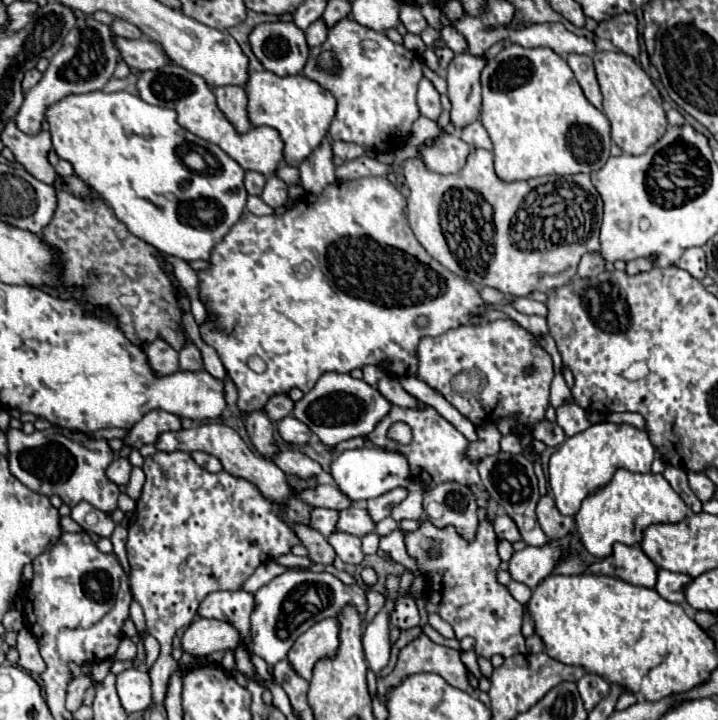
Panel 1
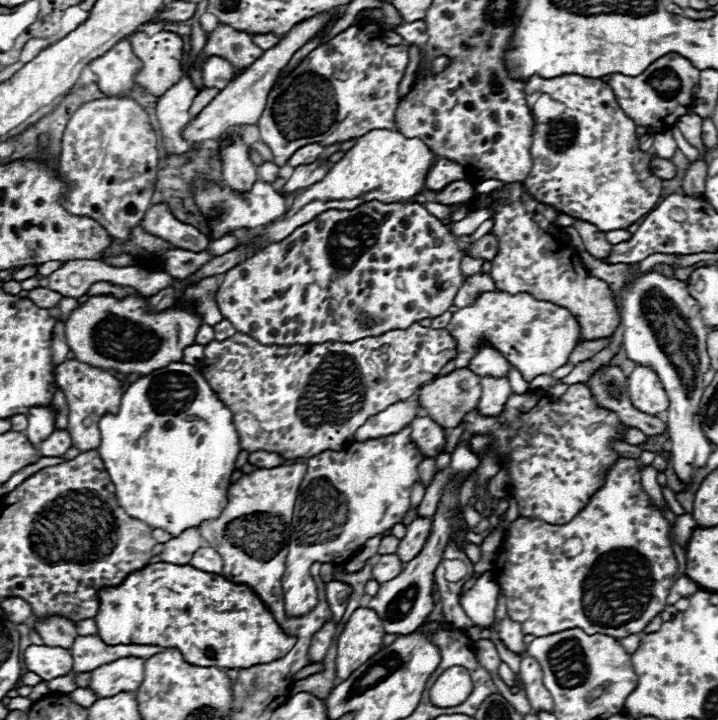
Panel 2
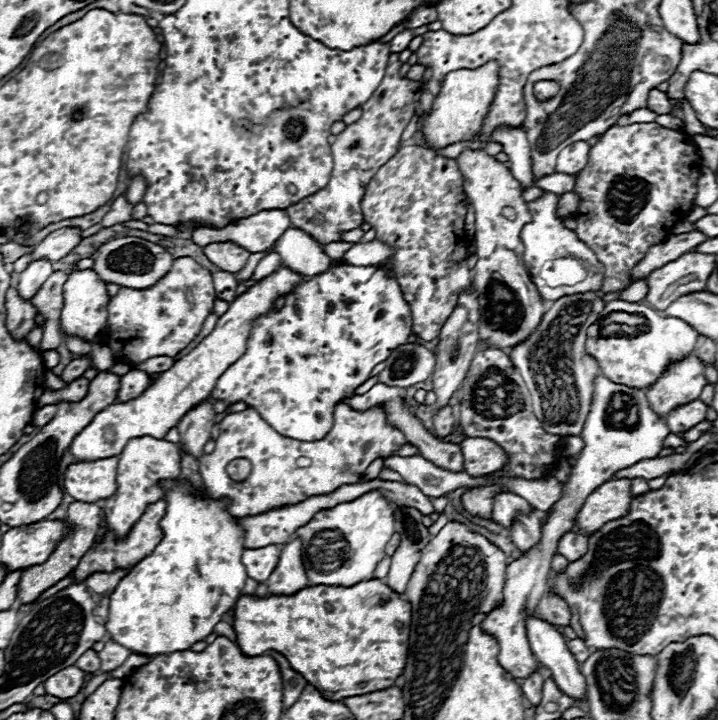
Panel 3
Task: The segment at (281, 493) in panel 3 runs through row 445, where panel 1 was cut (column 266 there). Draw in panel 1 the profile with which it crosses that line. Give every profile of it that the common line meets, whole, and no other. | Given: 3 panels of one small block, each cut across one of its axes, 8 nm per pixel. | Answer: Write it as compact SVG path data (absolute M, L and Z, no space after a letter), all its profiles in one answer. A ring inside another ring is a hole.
M368 176L368 178L356 178L356 180L334 180L324 188L322 194L304 194L296 204L286 210L284 214L272 214L272 216L254 216L250 212L244 212L240 220L232 226L232 230L224 236L224 240L212 250L210 256L210 268L204 272L198 272L200 276L200 298L204 298L206 310L216 314L216 322L202 324L200 334L202 340L216 348L228 376L234 380L238 388L238 410L250 412L256 408L264 408L266 402L276 394L288 394L292 388L300 388L304 394L310 392L316 384L316 380L324 372L342 372L350 374L354 368L364 368L366 364L382 368L386 374L404 378L404 376L416 376L418 368L418 342L424 336L440 336L452 328L468 326L468 324L480 324L480 314L488 312L488 302L482 300L478 290L466 282L464 278L452 274L446 270L440 262L436 262L416 240L412 234L408 220L406 220L406 198L400 194L396 184L392 184L386 176ZM424 316L428 320L426 326L416 326L416 318ZM250 356L260 356L266 362L266 372L256 374L246 366L246 360Z

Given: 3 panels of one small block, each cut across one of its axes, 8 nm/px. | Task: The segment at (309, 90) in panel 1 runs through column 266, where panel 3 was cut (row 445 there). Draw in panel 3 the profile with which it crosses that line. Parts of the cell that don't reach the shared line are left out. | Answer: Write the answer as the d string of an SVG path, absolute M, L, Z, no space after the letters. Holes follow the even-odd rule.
M280 266L280 270L276 270L274 274L250 286L246 294L230 302L228 312L218 318L216 328L196 348L180 356L170 370L158 374L154 384L146 388L138 398L132 398L128 402L114 402L108 408L100 410L92 418L92 422L74 438L70 446L72 456L76 460L102 460L102 458L118 456L128 444L128 440L132 438L140 438L140 436L164 438L170 428L178 426L178 422L184 418L186 412L190 412L196 404L210 398L210 392L214 390L216 380L224 374L224 370L230 364L234 364L246 352L252 320L266 314L272 302L280 294L290 294L292 288L302 280L304 280L302 276Z

